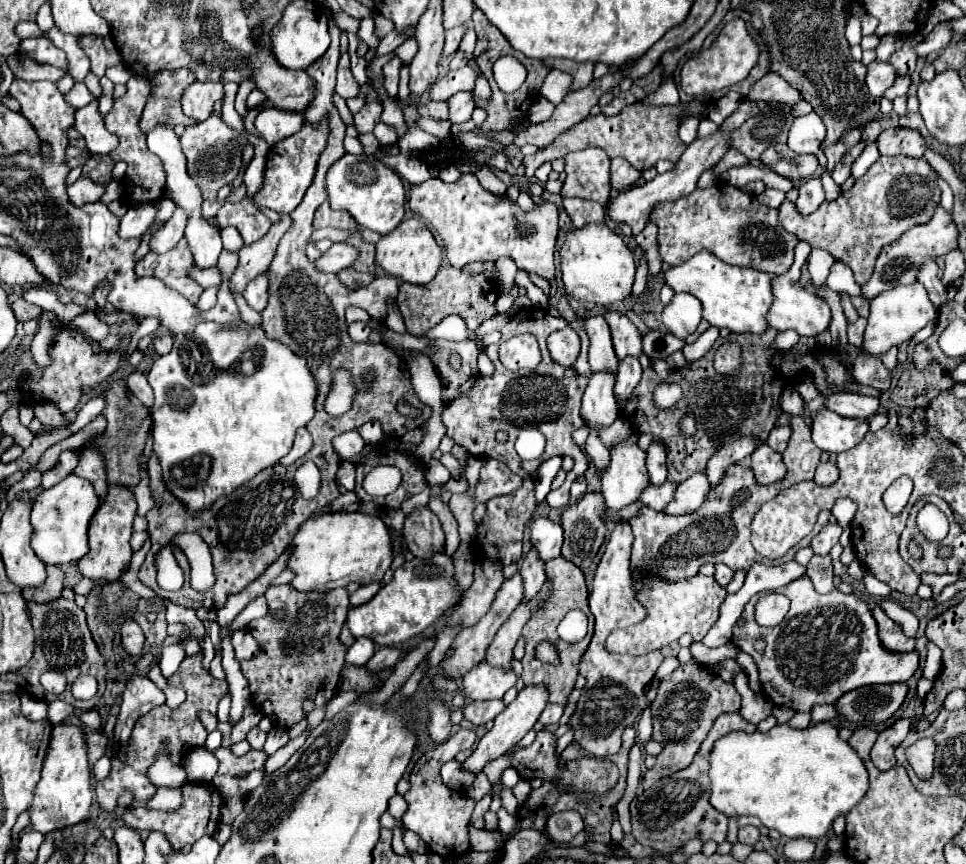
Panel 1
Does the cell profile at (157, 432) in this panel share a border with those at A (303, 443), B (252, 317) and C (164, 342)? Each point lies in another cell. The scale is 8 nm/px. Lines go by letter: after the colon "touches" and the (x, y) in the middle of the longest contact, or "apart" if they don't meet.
A: touches (292, 443)
B: touches (251, 325)
C: touches (170, 349)

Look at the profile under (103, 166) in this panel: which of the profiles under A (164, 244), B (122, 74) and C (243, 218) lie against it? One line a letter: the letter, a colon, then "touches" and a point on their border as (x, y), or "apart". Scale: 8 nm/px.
A: apart
B: apart
C: apart

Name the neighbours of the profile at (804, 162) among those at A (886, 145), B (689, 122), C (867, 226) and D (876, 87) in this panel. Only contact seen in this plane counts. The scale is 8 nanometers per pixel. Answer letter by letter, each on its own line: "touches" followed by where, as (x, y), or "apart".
A: apart
B: apart
C: apart
D: apart

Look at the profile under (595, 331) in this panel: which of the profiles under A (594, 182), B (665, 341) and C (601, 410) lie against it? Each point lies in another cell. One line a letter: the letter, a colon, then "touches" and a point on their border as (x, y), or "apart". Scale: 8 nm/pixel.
A: apart
B: apart
C: touches (604, 372)

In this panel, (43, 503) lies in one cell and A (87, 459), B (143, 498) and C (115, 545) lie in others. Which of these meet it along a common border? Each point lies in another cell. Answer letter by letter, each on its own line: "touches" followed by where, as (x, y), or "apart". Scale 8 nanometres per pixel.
A: touches (90, 482)
B: apart
C: touches (87, 531)

